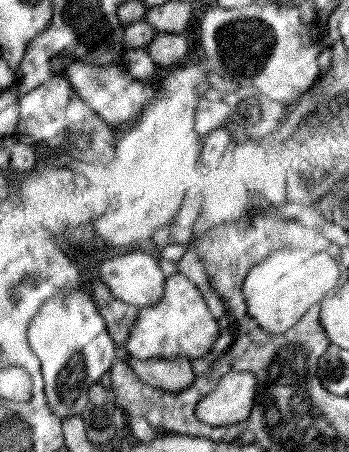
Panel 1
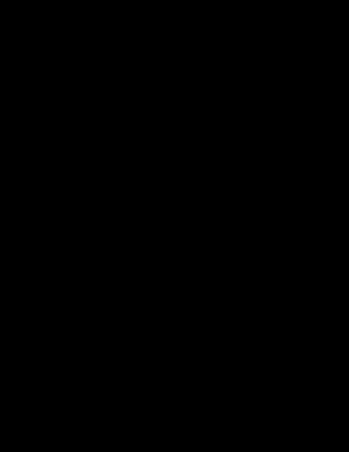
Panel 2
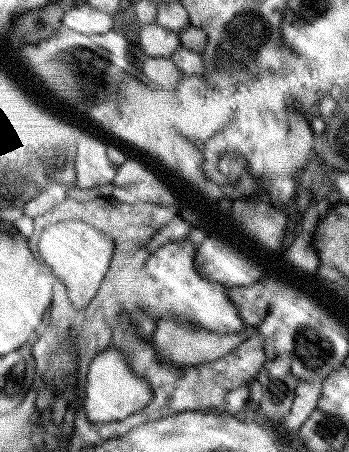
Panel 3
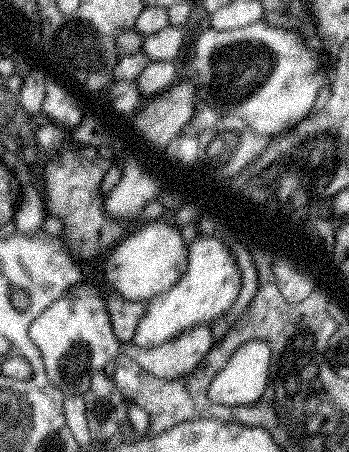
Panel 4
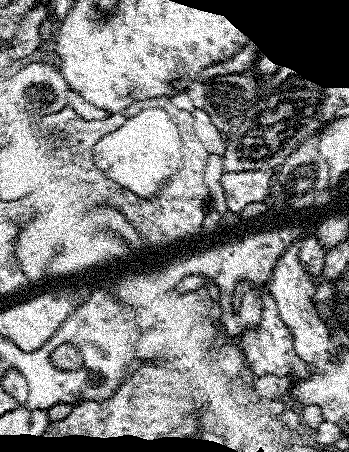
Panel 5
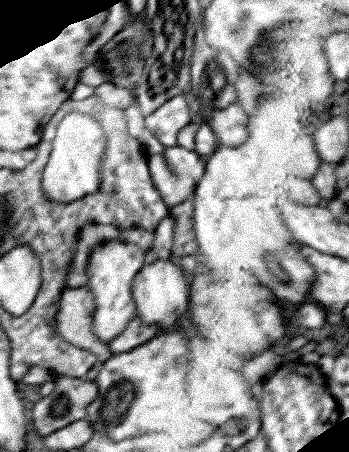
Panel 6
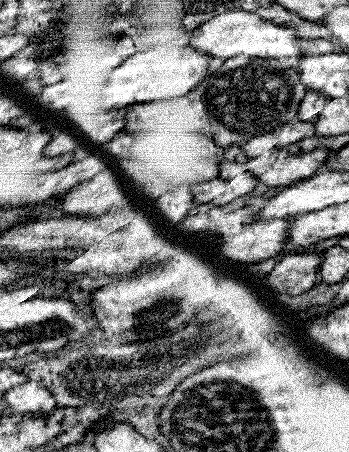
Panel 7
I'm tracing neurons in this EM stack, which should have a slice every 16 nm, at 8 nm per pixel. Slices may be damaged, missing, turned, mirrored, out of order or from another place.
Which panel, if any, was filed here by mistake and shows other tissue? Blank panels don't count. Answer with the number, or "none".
7

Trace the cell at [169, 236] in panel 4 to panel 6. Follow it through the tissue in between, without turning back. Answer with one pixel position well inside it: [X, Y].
[162, 291]

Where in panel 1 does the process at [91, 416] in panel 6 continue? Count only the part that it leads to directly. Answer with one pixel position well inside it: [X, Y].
[73, 346]

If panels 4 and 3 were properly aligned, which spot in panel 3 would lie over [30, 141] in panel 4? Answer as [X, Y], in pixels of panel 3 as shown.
[301, 190]

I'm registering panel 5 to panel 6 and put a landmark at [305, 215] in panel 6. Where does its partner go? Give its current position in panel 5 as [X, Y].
[295, 277]

